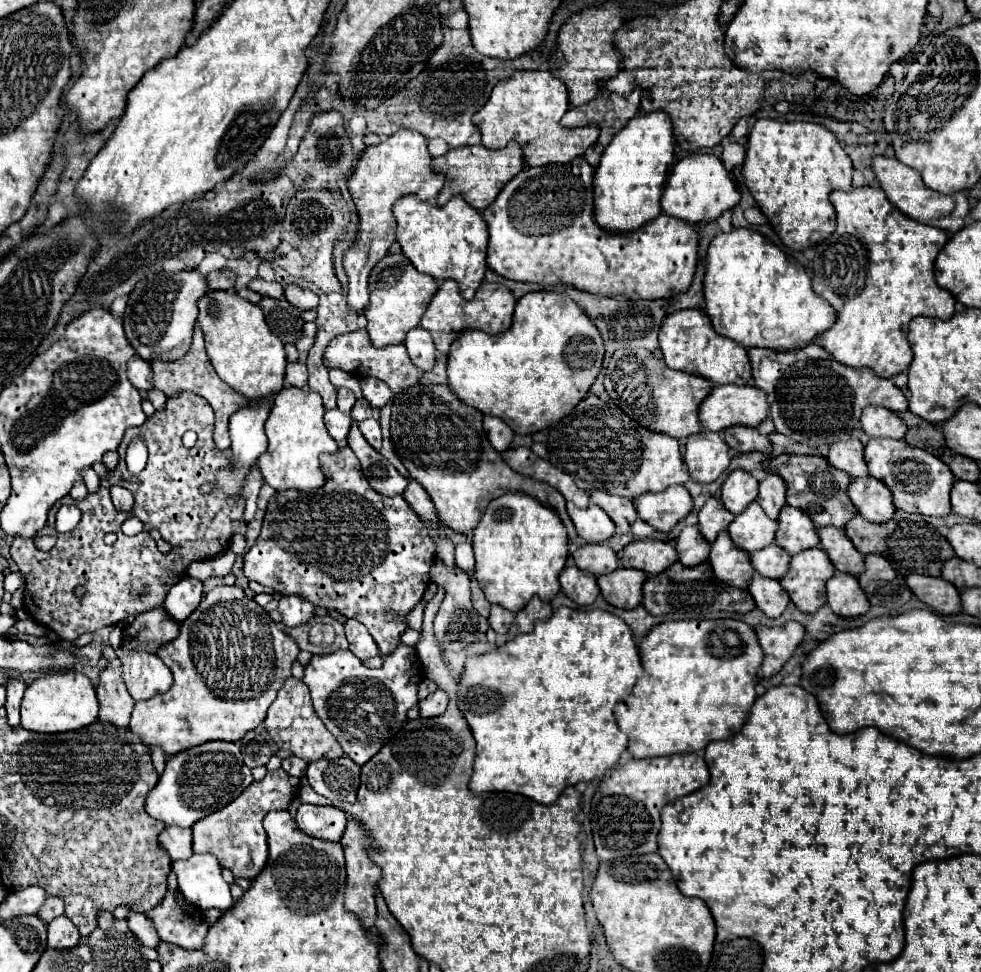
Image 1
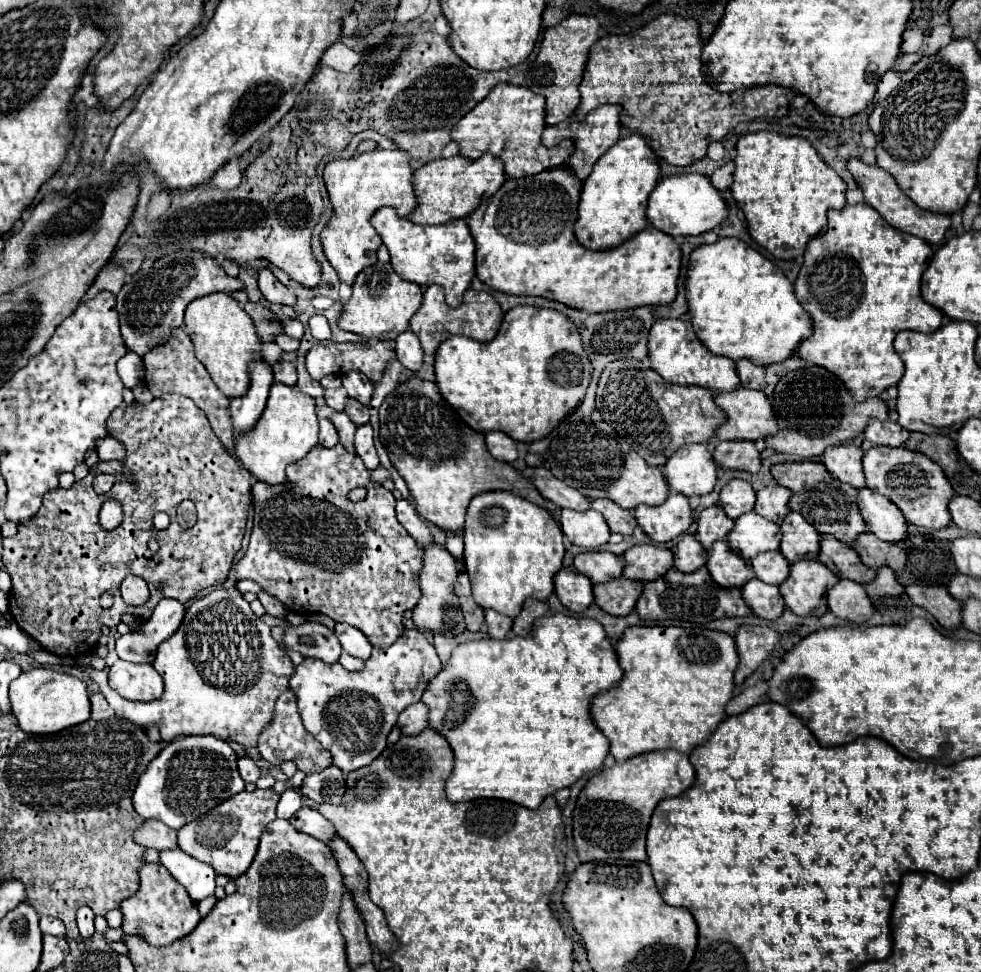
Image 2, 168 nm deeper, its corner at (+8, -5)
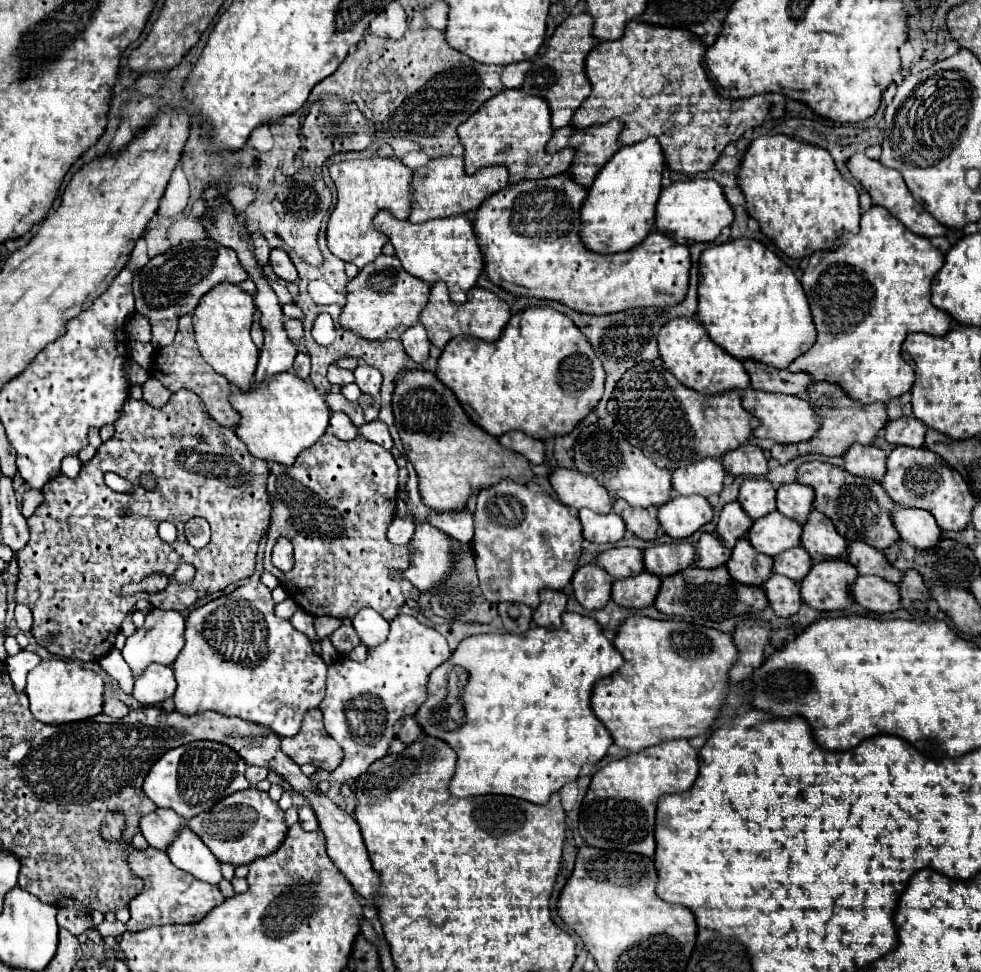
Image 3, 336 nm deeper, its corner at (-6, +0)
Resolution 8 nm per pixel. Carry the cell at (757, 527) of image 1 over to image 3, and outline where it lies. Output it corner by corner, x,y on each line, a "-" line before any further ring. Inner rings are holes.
772,511
752,523
748,541
758,553
774,557
790,547
798,547
800,533
802,527
796,521
784,517
780,511

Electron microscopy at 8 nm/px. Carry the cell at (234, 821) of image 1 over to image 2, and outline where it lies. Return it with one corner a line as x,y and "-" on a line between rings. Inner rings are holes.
258,788
254,792
234,794
232,798
216,806
210,814
204,814
202,818
182,826
178,830
178,846
192,858
210,864
216,874
238,878
252,864
264,826
268,826
268,822
276,818
278,800
280,796
276,792

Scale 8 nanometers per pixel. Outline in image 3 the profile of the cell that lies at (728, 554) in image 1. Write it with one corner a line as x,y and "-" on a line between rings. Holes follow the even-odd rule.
746,537
738,539
732,557
726,563
730,577
744,585
762,585
772,573
772,557
758,553

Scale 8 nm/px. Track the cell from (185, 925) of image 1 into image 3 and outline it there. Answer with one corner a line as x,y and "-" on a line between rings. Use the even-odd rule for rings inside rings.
130,847
130,869
134,869
134,873
138,877
144,879
144,889
142,893
138,893
128,909
130,909
130,921
126,923
128,931
142,931
154,925
178,925
178,923
196,923
200,919
204,919
216,905
220,905
224,901
222,893
218,891
218,887
214,885
206,885
202,881
198,881
196,877
192,877
186,871
180,871
164,851
152,849
148,847
146,851
138,851
134,847

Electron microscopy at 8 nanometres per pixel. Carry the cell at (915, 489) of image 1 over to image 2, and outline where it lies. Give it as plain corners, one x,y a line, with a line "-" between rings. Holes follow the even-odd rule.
874,446
864,454
864,474
866,474
866,486
890,498
904,512
910,524
934,530
946,528
950,524
952,518
948,502
954,498
954,490
944,472
940,470
940,466
936,466
936,462
932,462
924,454
906,448

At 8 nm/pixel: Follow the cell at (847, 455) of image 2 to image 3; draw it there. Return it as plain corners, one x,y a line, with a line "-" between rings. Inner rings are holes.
854,443
844,453
842,459
844,459
844,469
858,477
882,481
882,477
886,473
886,451
882,451
874,445

